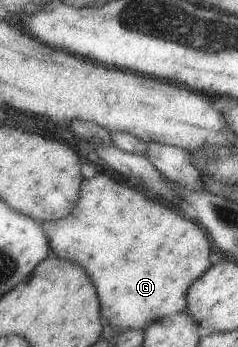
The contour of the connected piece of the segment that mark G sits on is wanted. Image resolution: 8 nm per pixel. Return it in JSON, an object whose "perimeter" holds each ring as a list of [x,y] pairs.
{"perimeter":[[[97,174],[92,178],[84,179],[80,183],[80,188],[78,200],[73,211],[60,220],[44,221],[41,223],[41,227],[47,236],[49,247],[52,250],[51,254],[56,255],[60,259],[79,264],[89,274],[89,277],[94,283],[94,288],[98,293],[103,320],[117,331],[124,329],[145,331],[148,325],[155,323],[157,320],[186,312],[186,295],[189,286],[211,267],[210,258],[208,256],[210,256],[212,246],[210,246],[210,236],[207,234],[207,231],[200,227],[199,223],[192,217],[189,218],[184,214],[178,214],[175,207],[166,206],[166,204],[162,204],[162,202],[154,202],[154,200],[146,198],[144,194],[140,194],[141,192],[136,192],[136,190],[130,188],[128,184],[120,184],[120,182],[116,182],[116,180],[113,180],[110,176],[106,176],[106,174]]]}

